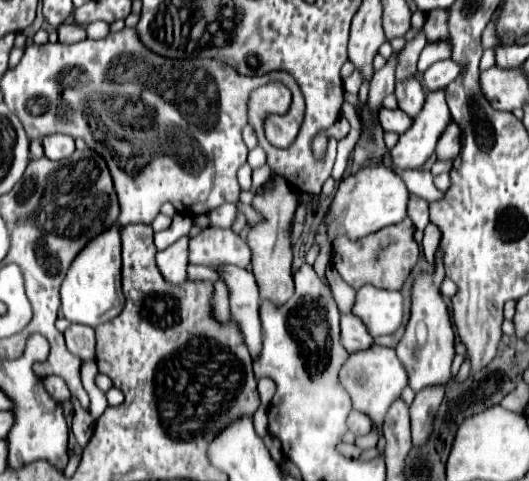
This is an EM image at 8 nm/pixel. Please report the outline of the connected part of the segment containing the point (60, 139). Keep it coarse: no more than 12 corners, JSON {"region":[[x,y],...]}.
{"region":[[53,134],[43,138],[45,156],[65,160],[73,154],[71,136]]}

